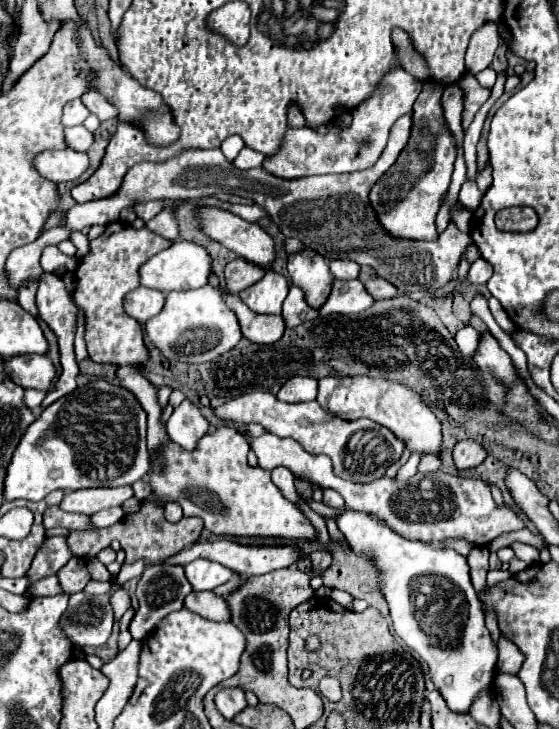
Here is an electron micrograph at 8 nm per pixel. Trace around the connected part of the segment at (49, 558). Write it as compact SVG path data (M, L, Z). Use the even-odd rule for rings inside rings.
M62 535L48 537L44 545L38 549L32 567L26 573L30 585L36 583L38 579L44 579L46 575L56 575L70 559L72 559L72 551L66 543L66 537Z

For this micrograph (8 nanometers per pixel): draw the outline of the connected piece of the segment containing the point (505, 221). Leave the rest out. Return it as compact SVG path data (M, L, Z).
M512 207L496 215L496 227L500 231L532 231L536 229L538 217L530 207Z

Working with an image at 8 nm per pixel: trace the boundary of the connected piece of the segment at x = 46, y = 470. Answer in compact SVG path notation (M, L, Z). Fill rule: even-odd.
M96 379L86 383L84 387L78 387L68 397L62 397L60 401L54 401L48 409L42 411L42 415L26 429L22 435L12 463L8 467L6 475L6 487L4 487L4 499L30 499L30 501L42 501L50 491L62 489L62 491L78 491L88 487L120 487L120 485L132 485L138 479L144 479L150 473L150 457L146 451L146 413L136 401L136 397L116 387L104 379ZM60 431L76 431L68 435L60 435Z

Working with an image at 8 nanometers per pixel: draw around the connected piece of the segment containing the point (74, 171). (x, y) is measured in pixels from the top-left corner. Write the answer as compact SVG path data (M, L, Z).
M72 149L44 151L34 159L34 167L52 183L74 181L88 169L88 155Z

